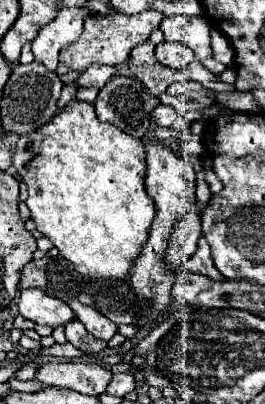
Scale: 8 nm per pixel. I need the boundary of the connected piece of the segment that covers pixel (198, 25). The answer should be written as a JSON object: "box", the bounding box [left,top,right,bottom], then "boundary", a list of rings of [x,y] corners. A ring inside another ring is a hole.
{"box":[159,16,213,62],"boundary":[[[183,16],[163,18],[159,28],[165,34],[165,40],[181,42],[183,46],[189,46],[189,50],[193,50],[197,62],[213,56],[213,50],[209,46],[211,24],[205,18],[201,18],[201,16],[195,16],[195,18],[183,18]]]}

